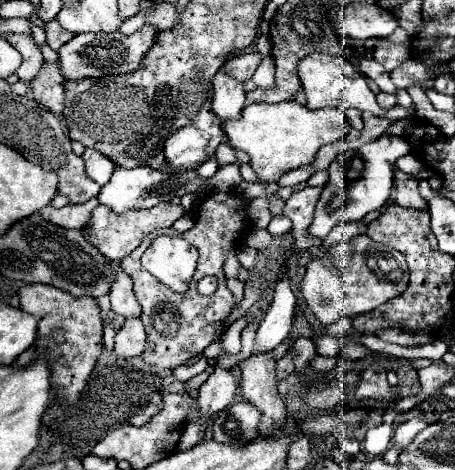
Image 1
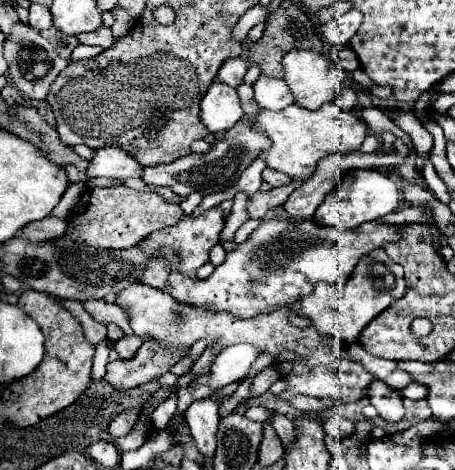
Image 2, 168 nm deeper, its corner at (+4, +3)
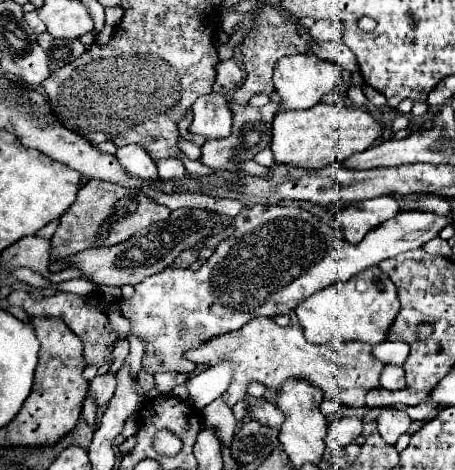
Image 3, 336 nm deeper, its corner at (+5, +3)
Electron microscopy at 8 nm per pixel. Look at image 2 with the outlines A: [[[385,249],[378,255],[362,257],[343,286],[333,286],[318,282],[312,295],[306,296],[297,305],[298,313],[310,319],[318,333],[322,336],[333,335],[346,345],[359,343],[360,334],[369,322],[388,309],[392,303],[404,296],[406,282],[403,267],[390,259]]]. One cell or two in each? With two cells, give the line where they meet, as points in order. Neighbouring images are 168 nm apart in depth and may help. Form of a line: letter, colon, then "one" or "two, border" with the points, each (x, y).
A: one

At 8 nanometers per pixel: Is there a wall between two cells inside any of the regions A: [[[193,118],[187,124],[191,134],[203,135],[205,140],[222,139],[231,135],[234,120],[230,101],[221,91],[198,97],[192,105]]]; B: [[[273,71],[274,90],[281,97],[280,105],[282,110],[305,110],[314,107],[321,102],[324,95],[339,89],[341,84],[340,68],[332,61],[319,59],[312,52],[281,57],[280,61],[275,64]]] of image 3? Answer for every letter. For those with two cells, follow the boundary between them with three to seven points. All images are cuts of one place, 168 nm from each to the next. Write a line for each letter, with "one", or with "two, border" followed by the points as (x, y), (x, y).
A: one
B: one

